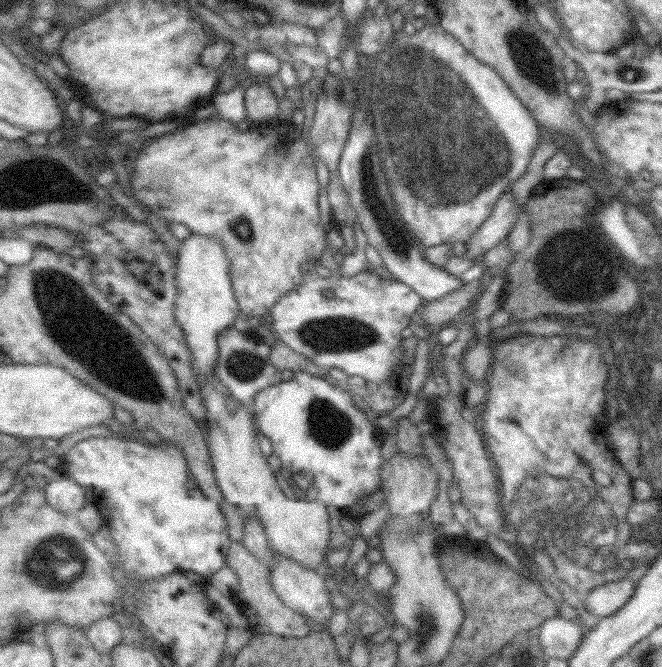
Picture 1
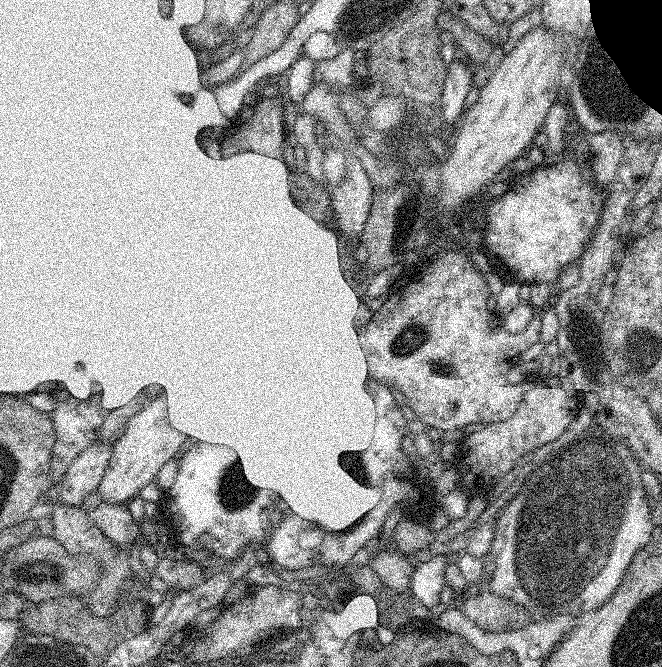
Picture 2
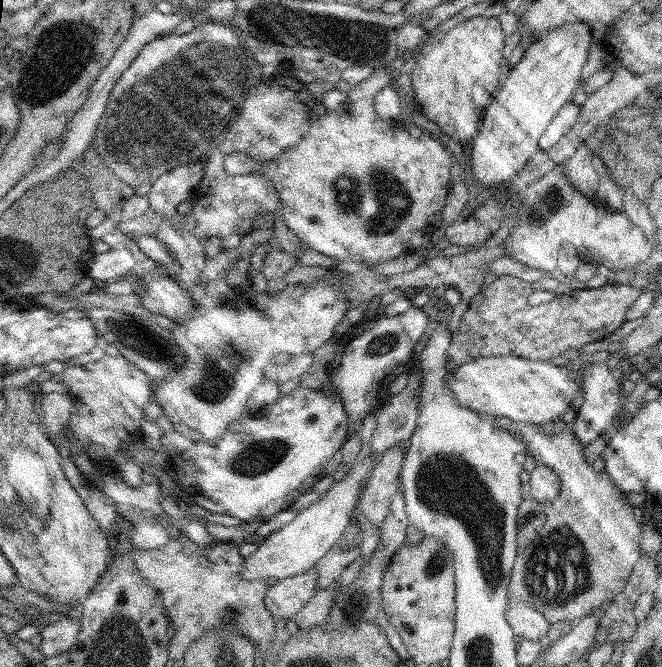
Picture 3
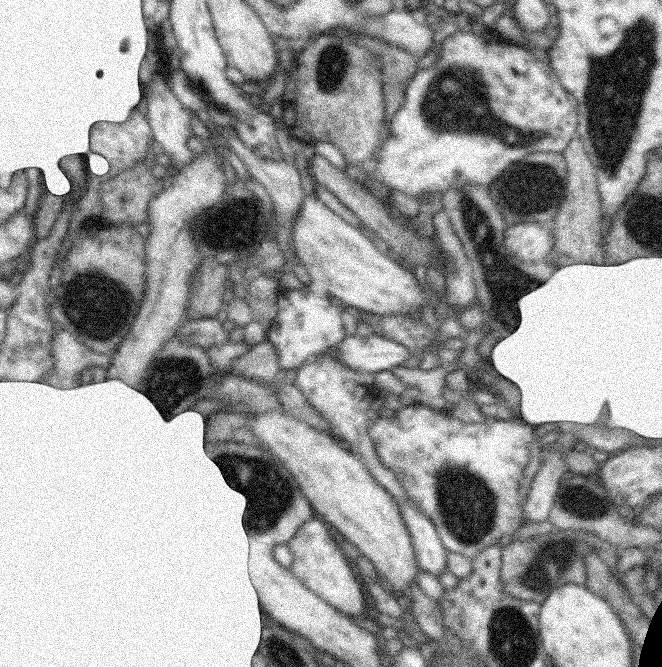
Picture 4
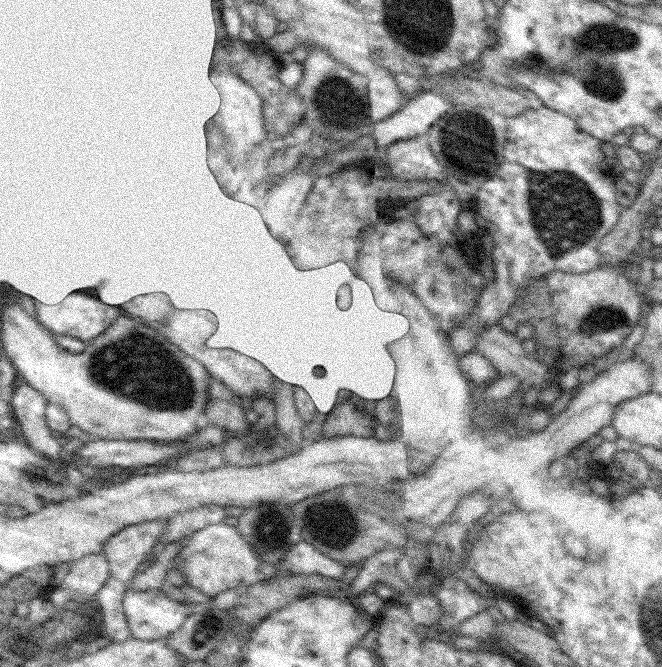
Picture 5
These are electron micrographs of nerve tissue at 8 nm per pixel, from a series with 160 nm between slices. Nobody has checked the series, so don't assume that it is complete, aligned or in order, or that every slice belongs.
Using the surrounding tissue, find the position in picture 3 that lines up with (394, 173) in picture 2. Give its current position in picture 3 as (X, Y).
(531, 196)

